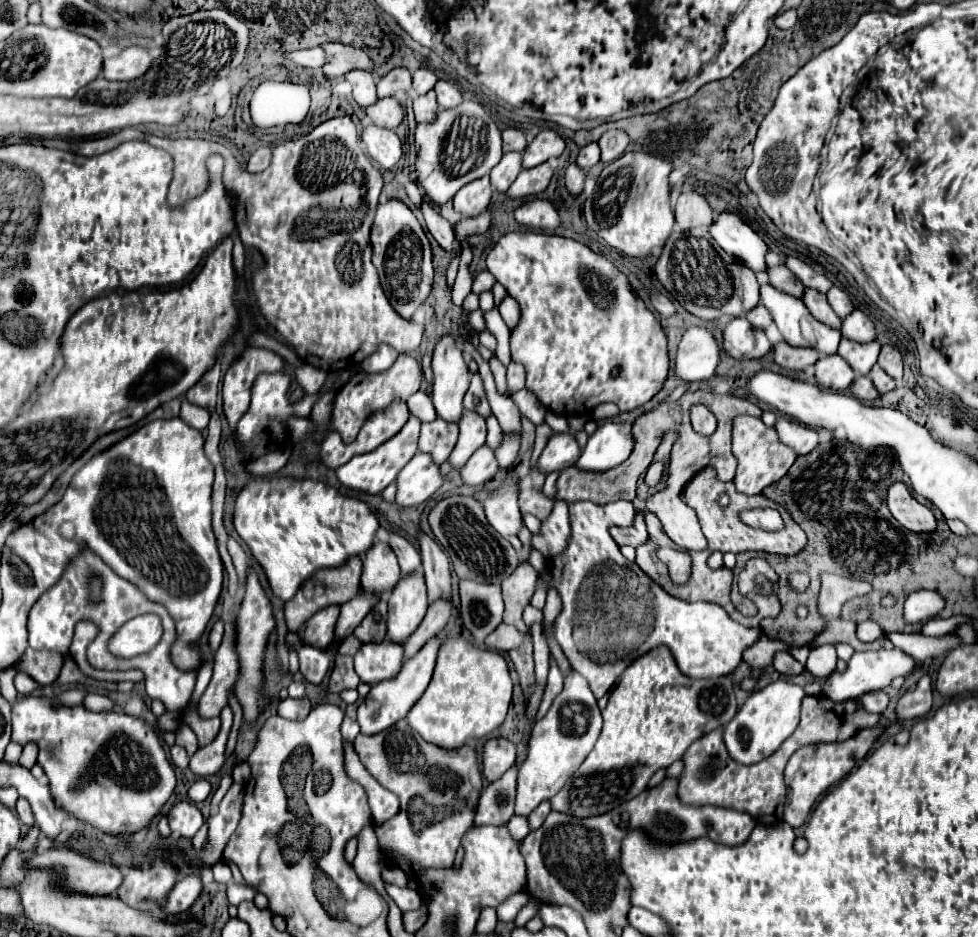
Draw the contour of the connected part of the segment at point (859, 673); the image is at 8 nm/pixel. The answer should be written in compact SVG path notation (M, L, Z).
M900 648L894 650L878 650L878 652L854 652L854 656L848 662L848 670L846 672L834 672L826 686L824 692L828 698L832 698L834 702L844 702L844 700L854 700L866 692L882 692L886 690L894 678L898 676L908 676L912 674L916 668L916 660L906 654Z

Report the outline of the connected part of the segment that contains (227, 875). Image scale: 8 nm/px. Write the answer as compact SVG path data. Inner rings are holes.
M222 862L214 864L212 872L214 872L214 880L216 880L216 882L222 882L222 884L232 882L232 870L230 870L226 864L222 864Z

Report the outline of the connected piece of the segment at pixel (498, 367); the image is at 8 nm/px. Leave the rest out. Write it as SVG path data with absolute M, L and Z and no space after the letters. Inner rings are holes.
M492 358L490 368L492 368L494 380L496 380L496 390L498 390L500 394L506 394L506 368L504 368L496 358Z

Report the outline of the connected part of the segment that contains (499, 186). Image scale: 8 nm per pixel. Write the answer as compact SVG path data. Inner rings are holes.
M508 152L502 156L500 164L490 172L492 186L498 192L506 192L510 188L510 184L514 182L514 178L518 178L520 172L522 172L522 154L520 152Z

